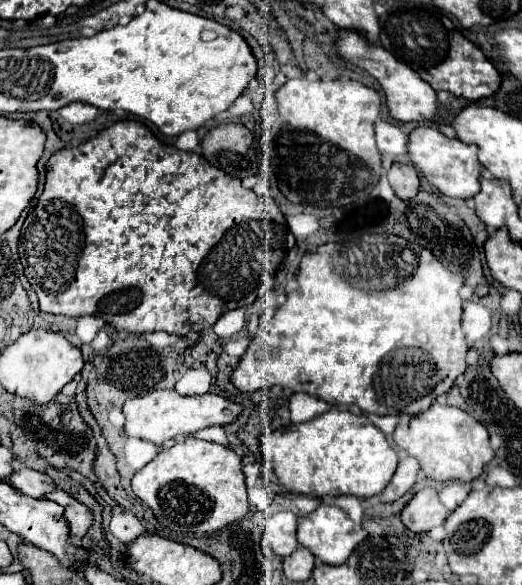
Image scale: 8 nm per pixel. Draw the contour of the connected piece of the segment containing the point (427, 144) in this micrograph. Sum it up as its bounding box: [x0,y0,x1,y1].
[408,127,482,199]

